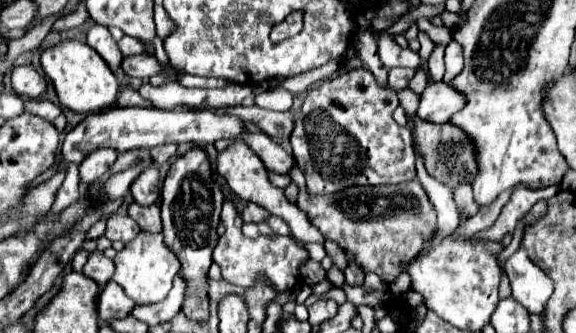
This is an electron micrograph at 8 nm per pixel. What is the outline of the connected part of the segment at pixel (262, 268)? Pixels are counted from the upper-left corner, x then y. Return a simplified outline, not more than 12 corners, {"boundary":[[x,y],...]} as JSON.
{"boundary":[[224,201],[214,249],[222,277],[278,293],[304,283],[306,247],[284,235],[248,239]]}

